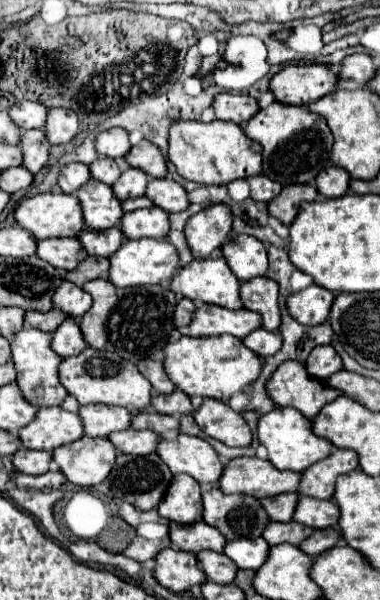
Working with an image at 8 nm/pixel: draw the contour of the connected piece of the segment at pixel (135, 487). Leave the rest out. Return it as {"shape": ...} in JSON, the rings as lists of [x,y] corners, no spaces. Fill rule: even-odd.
{"shape":[[[119,454],[107,480],[109,480],[111,492],[115,498],[125,500],[139,510],[153,510],[159,504],[159,500],[163,498],[167,486],[171,484],[171,478],[173,478],[171,470],[167,468],[167,464],[157,454],[149,454],[149,456]]]}

